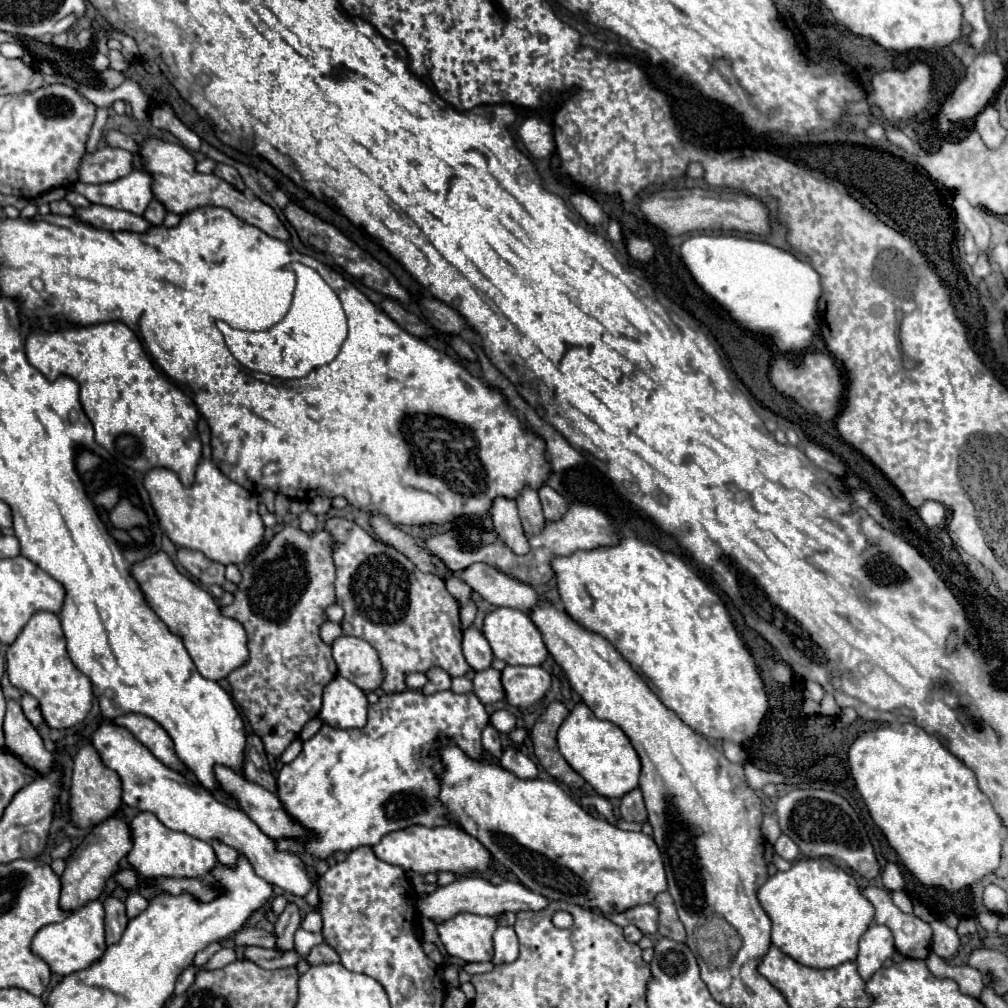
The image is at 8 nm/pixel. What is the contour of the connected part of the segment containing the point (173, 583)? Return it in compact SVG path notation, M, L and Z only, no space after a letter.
M154 552L148 560L132 564L132 576L140 584L148 606L164 620L164 624L182 638L184 648L188 650L198 672L208 680L226 678L234 668L242 666L248 660L246 632L242 624L220 614L218 602L190 578L182 576L166 552Z

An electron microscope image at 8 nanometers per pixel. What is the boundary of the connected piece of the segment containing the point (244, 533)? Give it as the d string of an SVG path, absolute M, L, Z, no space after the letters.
M202 460L198 464L196 480L190 488L184 488L182 482L178 480L178 476L166 468L150 470L144 476L144 486L150 494L150 502L160 520L162 530L180 548L198 550L204 556L208 556L208 560L228 566L228 564L242 564L250 556L250 552L256 550L264 540L264 522L258 514L258 498L252 492L248 492L246 488L242 488L240 484L228 480L210 460Z

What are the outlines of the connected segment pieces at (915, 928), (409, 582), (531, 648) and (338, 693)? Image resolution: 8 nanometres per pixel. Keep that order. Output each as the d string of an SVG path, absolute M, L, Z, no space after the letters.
M868 886L860 890L864 898L868 898L876 910L874 922L884 924L894 934L894 946L896 950L906 958L920 958L924 960L930 954L932 944L932 928L924 920L920 920L914 914L902 912L898 906L894 906L888 890Z
M328 518L324 530L332 536L332 558L336 564L336 604L344 608L342 630L346 636L356 636L370 642L378 654L384 668L384 692L404 692L406 674L428 672L432 668L446 670L452 678L464 676L468 672L468 662L462 654L462 628L458 618L458 602L446 590L446 584L440 576L430 572L420 572L404 554L396 548L386 546L384 542L366 534L358 524L346 518Z
M496 608L496 610L492 610L484 618L482 634L490 642L494 656L504 660L510 666L538 666L548 656L546 644L540 636L538 628L534 626L534 622L530 620L530 616L526 612L520 612L516 608Z
M336 676L324 688L324 702L322 702L322 710L318 716L334 728L362 728L366 724L366 708L368 708L366 694L344 676Z

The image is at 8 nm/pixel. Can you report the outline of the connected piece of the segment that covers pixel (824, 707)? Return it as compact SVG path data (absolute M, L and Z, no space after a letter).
M826 694L824 700L820 702L820 714L822 716L836 716L836 714L840 714L840 706L834 702L834 698L830 694Z

